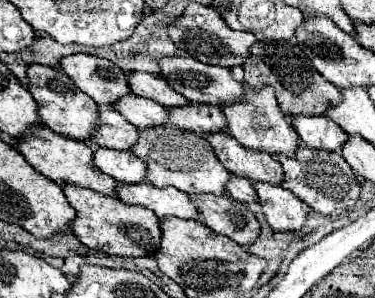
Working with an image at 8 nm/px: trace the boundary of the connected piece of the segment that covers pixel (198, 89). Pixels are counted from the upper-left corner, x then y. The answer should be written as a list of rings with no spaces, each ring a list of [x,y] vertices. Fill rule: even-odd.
[[[174,56],[174,58],[162,58],[160,68],[162,68],[162,78],[176,92],[180,92],[184,98],[188,98],[190,102],[212,104],[212,106],[236,104],[236,102],[240,102],[240,98],[244,94],[244,84],[234,80],[232,72],[228,68],[222,68],[222,66],[210,66],[210,64],[202,64],[202,62],[194,60],[194,58]]]

